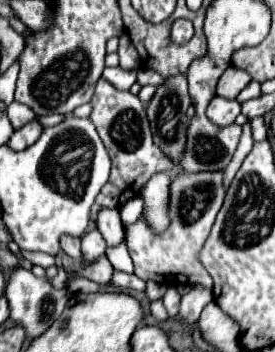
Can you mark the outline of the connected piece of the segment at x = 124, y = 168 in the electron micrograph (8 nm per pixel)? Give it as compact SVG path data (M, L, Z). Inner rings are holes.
M101 77L97 81L91 105L93 105L93 111L91 111L89 119L93 121L109 157L111 157L111 165L113 165L109 181L103 185L101 193L95 199L95 207L93 207L93 215L95 215L95 211L101 205L113 209L113 207L121 207L129 199L137 197L141 187L155 173L171 171L173 163L153 143L149 121L147 121L147 115L145 115L145 105L139 101L137 95L133 95L131 91L119 91L109 81L105 81Z

